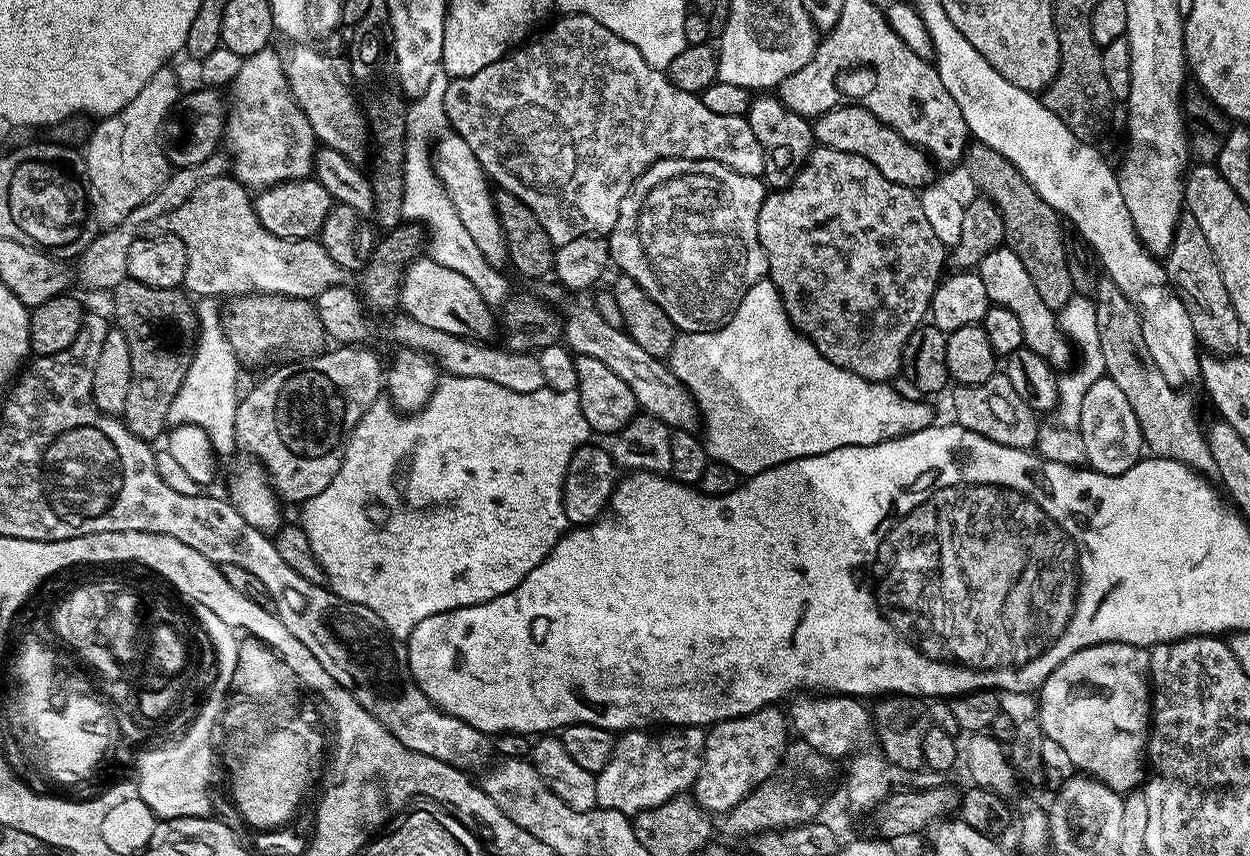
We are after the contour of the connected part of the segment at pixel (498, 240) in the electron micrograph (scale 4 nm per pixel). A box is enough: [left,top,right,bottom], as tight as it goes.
[434,135,508,269]

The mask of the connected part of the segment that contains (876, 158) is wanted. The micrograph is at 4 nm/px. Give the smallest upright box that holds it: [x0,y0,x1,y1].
[814,106,933,190]

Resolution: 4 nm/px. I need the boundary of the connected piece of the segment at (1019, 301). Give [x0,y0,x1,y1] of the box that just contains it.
[976,246,1070,366]

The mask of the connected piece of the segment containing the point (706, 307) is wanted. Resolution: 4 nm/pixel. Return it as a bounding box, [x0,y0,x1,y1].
[606,160,768,332]

